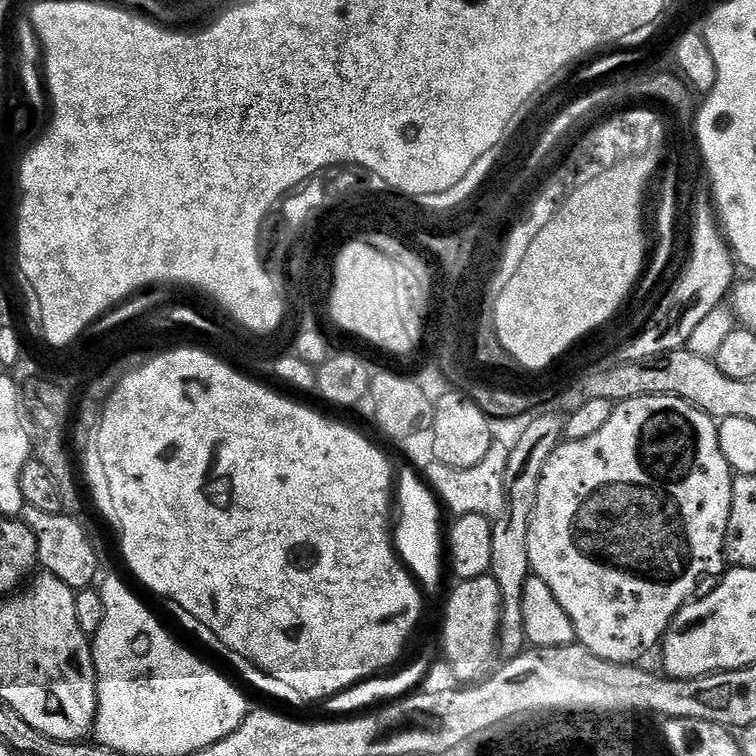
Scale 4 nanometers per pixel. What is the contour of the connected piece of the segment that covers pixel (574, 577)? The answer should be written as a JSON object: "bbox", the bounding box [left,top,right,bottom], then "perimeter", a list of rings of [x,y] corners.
{"bbox":[528,396,733,664],"perimeter":[[[677,396],[630,398],[613,407],[610,418],[606,426],[602,426],[602,430],[590,434],[590,438],[565,439],[554,450],[554,454],[550,454],[542,470],[538,498],[530,518],[528,562],[534,575],[550,588],[562,610],[569,615],[575,639],[586,650],[590,650],[590,654],[598,654],[598,658],[606,658],[615,664],[631,664],[639,661],[639,656],[647,648],[652,648],[655,644],[657,647],[663,641],[664,633],[672,623],[672,619],[693,599],[692,591],[699,586],[704,572],[716,578],[725,571],[724,539],[728,533],[728,519],[732,509],[733,479],[732,468],[726,462],[722,446],[718,442],[717,421],[702,410],[698,410],[690,401]]]}

